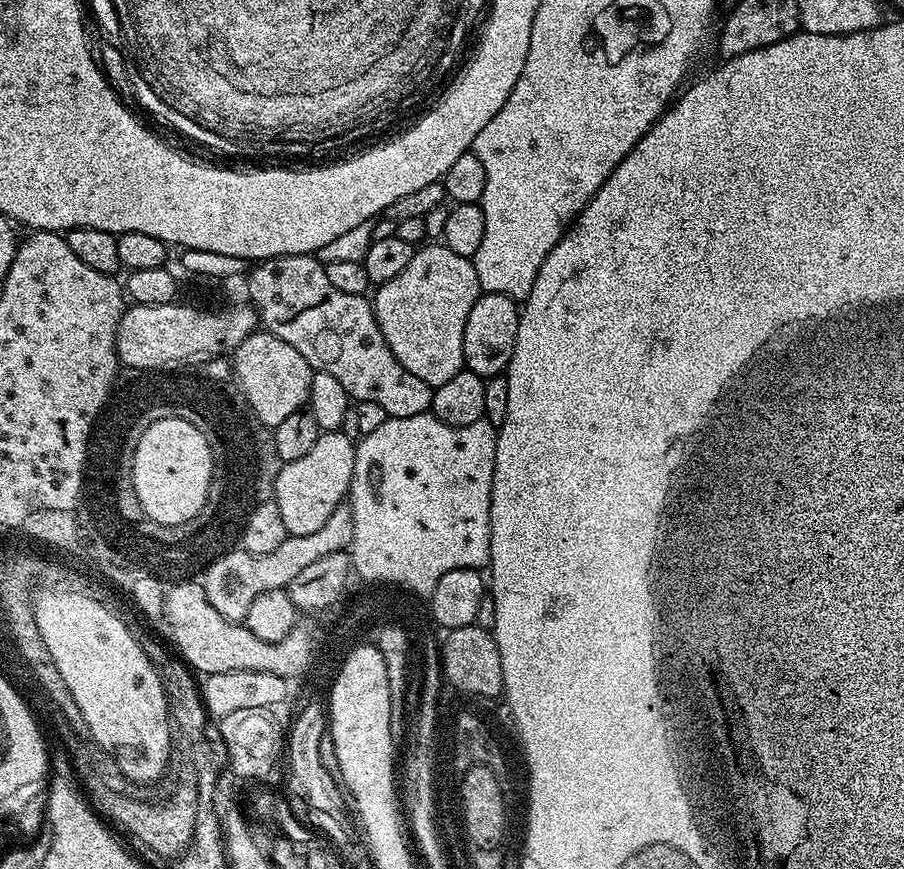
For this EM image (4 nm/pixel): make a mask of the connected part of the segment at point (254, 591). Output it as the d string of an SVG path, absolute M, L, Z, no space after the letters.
M345 502L336 507L334 514L330 514L326 526L314 530L314 534L288 535L282 546L277 546L275 550L270 550L269 554L261 557L232 555L222 560L209 573L209 595L216 607L220 608L221 615L227 620L243 622L258 594L266 594L266 590L287 589L288 584L294 582L294 578L298 578L298 574L302 574L306 566L318 562L318 558L326 558L326 554L351 549L353 538L352 505Z

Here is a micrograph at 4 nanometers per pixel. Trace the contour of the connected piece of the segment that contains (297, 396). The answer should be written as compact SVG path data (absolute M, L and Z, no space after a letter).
M267 330L251 332L237 346L230 356L230 368L233 373L236 371L234 380L239 391L251 397L256 407L255 419L269 430L274 430L285 418L290 418L290 414L301 411L308 403L314 369L302 354L298 354L298 350L294 350L294 346L290 346L290 342L282 342L282 338Z

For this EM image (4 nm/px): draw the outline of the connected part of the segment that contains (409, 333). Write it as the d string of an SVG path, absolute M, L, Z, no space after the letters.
M428 242L413 251L409 264L403 268L390 282L379 285L375 289L376 297L370 303L378 330L382 330L382 338L386 338L386 346L414 374L414 378L422 378L435 390L442 382L450 382L454 374L465 371L464 335L466 334L466 318L470 318L470 310L474 310L474 302L481 296L478 274L474 270L471 259L462 254L454 254L443 242Z

